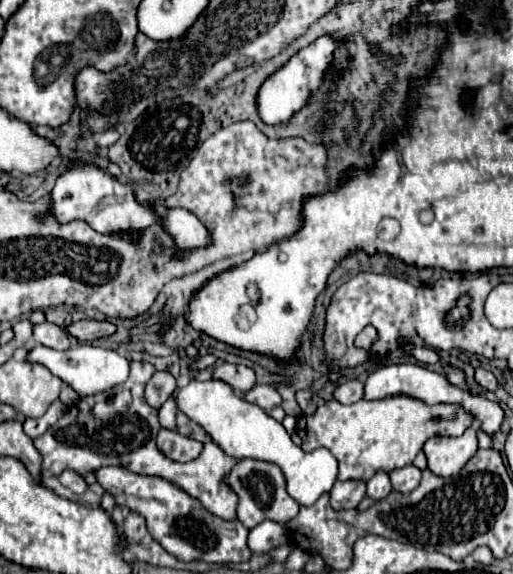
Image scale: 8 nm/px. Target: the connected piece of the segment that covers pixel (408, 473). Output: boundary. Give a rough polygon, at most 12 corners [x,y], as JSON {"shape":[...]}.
{"shape":[[415,465],[389,473],[395,491],[411,493],[421,481]]}

